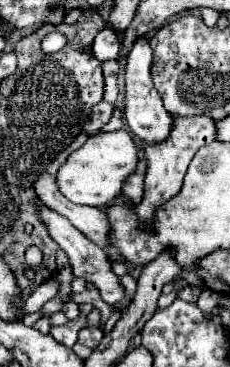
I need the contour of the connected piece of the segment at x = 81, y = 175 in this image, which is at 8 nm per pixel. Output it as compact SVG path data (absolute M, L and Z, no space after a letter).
M99 132L95 136L89 136L87 142L67 158L67 162L59 168L57 184L63 196L67 196L67 200L75 204L101 208L119 196L125 180L135 172L137 162L139 148L135 146L129 132Z

